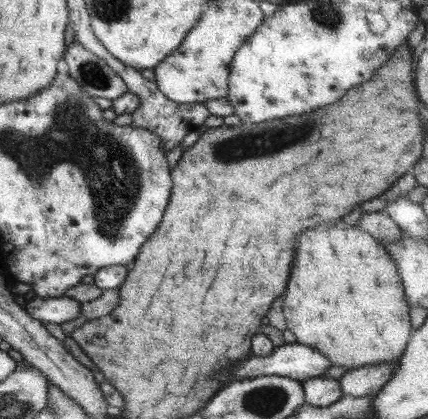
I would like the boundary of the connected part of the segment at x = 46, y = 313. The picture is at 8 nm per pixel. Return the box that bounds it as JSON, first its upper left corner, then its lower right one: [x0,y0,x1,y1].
[21,295,81,325]

